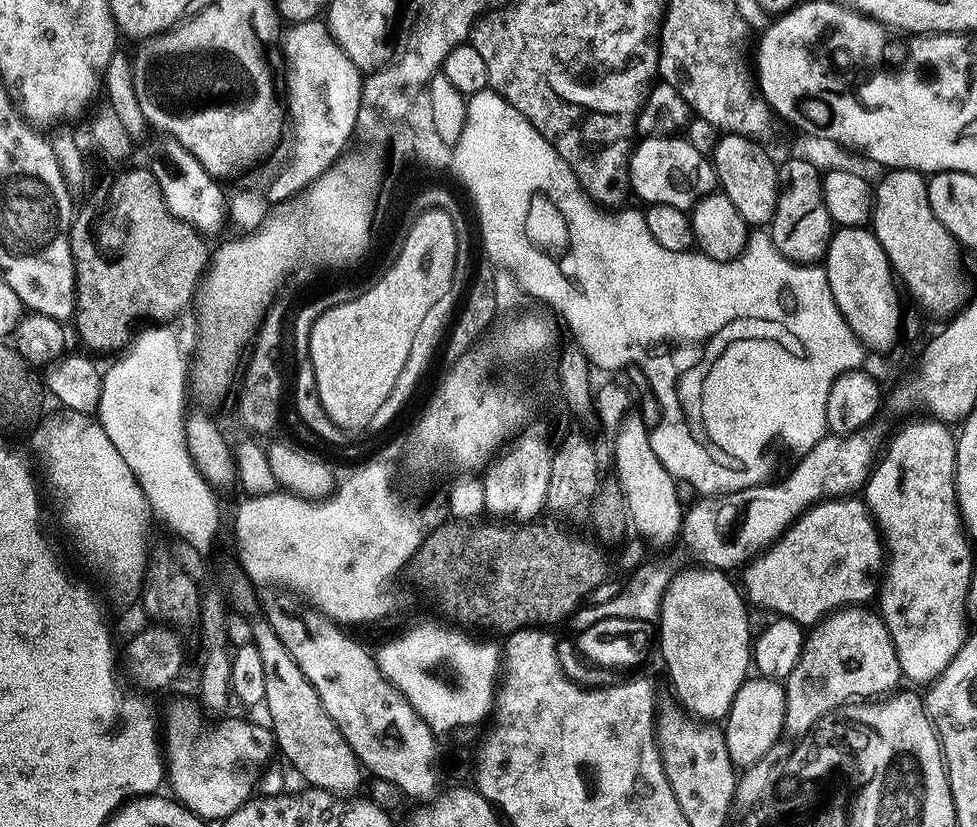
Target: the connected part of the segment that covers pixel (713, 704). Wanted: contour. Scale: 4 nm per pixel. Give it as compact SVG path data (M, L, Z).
M692 576L688 580L672 578L661 600L661 614L658 621L658 646L660 642L660 656L668 667L668 676L672 679L672 688L676 691L678 699L684 703L683 711L689 717L697 716L700 722L723 721L728 715L730 706L743 686L749 679L750 665L754 660L754 631L750 623L750 610L747 605L738 606L732 602L730 596L716 596L712 588L712 594L708 594L706 602L706 578L704 576Z

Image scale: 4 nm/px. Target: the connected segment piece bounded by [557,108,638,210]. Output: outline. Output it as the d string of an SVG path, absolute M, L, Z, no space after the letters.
M598 108L604 116L600 120L589 115L587 117L587 125L594 137L596 138L610 138L605 144L600 146L596 144L586 144L583 135L574 136L560 136L560 138L570 138L572 142L558 142L558 154L568 166L570 166L572 173L578 178L580 188L593 200L597 207L611 210L623 204L626 196L630 194L631 184L629 182L629 158L631 156L632 142L624 137L626 134L632 134L635 131L637 108L620 108L620 112L608 113L608 108Z

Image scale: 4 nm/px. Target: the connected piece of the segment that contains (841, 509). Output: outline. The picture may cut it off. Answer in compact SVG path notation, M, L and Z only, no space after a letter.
M833 498L831 500L822 500L819 504L813 504L807 508L799 518L788 527L783 536L779 536L777 540L769 544L759 556L755 557L743 569L744 584L742 583L743 591L746 593L746 600L749 605L757 604L760 608L765 608L768 612L776 612L777 617L792 620L795 624L801 626L815 626L820 621L827 619L828 616L840 611L841 609L850 608L853 606L868 606L868 604L877 599L878 596L878 580L876 584L876 575L883 573L886 568L886 544L882 539L882 532L878 527L876 520L869 511L867 504L860 498Z

